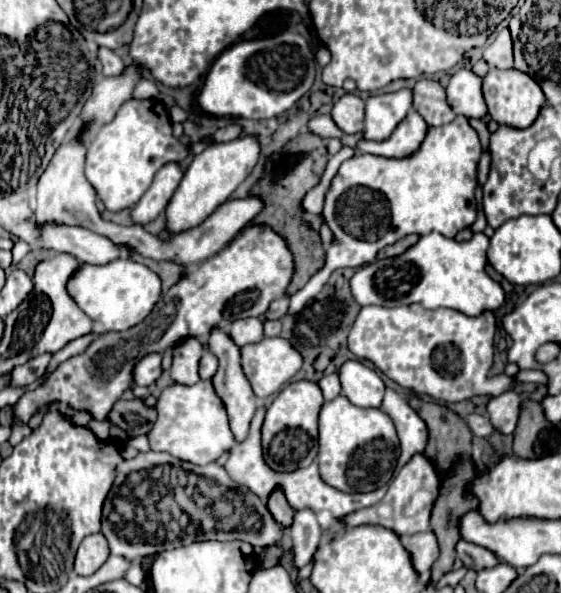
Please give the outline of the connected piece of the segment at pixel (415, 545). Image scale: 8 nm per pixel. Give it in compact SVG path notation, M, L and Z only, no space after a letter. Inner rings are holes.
M419 532L415 536L409 536L403 540L403 546L411 554L411 562L417 572L429 570L439 556L437 538L433 532Z

